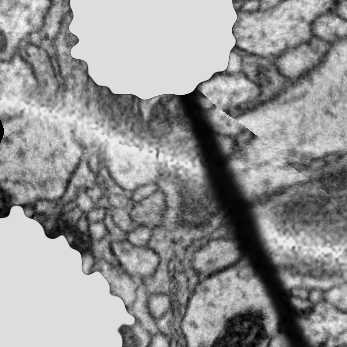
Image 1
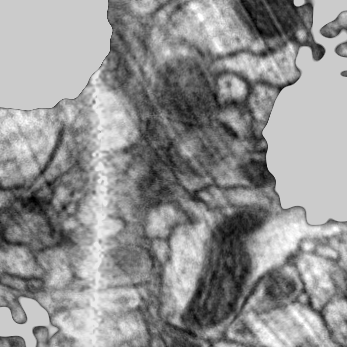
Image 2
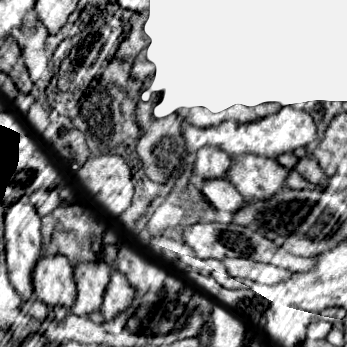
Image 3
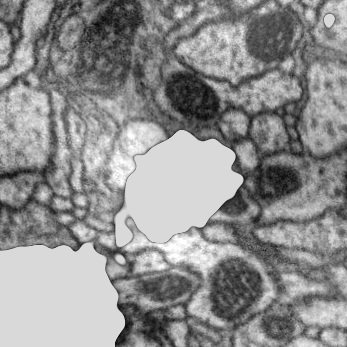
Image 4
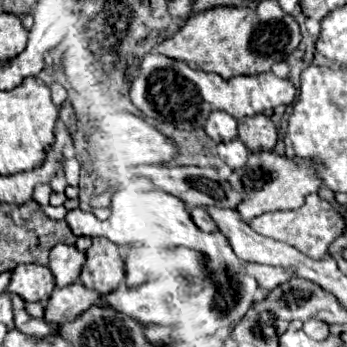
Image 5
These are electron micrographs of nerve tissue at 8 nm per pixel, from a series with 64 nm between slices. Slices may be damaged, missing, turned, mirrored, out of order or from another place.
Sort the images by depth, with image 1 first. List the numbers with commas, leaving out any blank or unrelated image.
1, 2, 3, 4, 5

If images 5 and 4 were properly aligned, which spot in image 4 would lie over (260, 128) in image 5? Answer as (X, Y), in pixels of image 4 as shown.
(273, 126)

